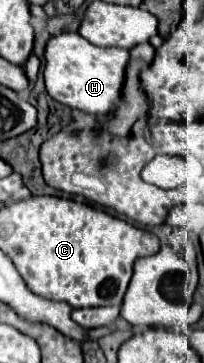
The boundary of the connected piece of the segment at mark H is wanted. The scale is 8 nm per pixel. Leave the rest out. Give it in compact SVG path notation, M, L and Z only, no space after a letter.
M76 32L54 36L46 44L46 70L44 70L46 90L54 100L70 108L94 116L108 114L116 110L116 106L120 104L128 60L130 60L128 50L94 46Z

